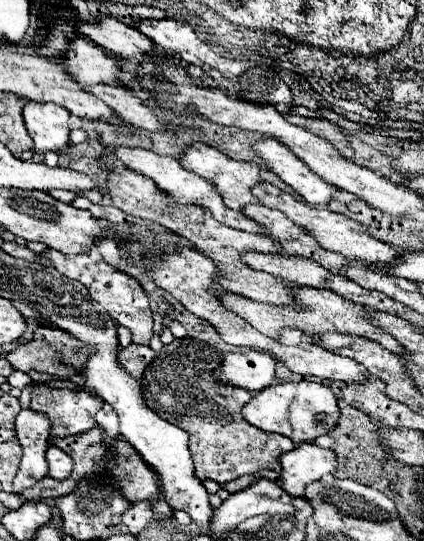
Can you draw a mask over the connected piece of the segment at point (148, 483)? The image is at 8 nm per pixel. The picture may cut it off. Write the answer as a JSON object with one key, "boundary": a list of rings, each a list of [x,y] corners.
{"boundary":[[[95,426],[93,430],[89,430],[85,434],[71,436],[71,438],[65,438],[65,440],[53,440],[51,438],[49,444],[55,444],[57,448],[65,450],[73,458],[73,462],[75,462],[73,474],[67,480],[59,482],[59,484],[43,484],[43,482],[37,482],[33,488],[27,488],[25,492],[21,492],[21,498],[25,498],[25,500],[43,500],[43,498],[65,496],[65,494],[69,494],[75,488],[75,484],[81,478],[91,478],[91,476],[99,476],[99,474],[109,472],[115,478],[115,482],[119,484],[119,488],[121,488],[121,492],[125,494],[127,500],[131,500],[131,502],[137,502],[137,500],[157,502],[157,504],[153,504],[153,510],[155,510],[155,516],[153,518],[157,518],[157,520],[161,520],[161,518],[173,518],[171,508],[167,506],[167,502],[159,494],[159,476],[155,476],[155,472],[141,460],[141,456],[137,456],[137,450],[133,450],[129,442],[117,440],[115,452],[107,452],[109,448],[103,444],[101,430]]]}

